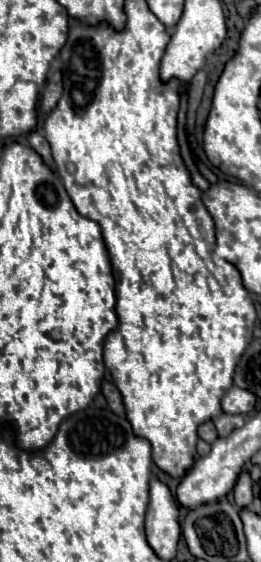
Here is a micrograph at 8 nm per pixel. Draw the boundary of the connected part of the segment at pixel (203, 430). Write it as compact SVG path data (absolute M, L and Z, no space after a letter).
M207 421L207 423L201 423L201 425L197 427L197 435L199 435L203 441L207 441L207 443L213 443L213 441L217 439L215 425L213 425L211 421Z

